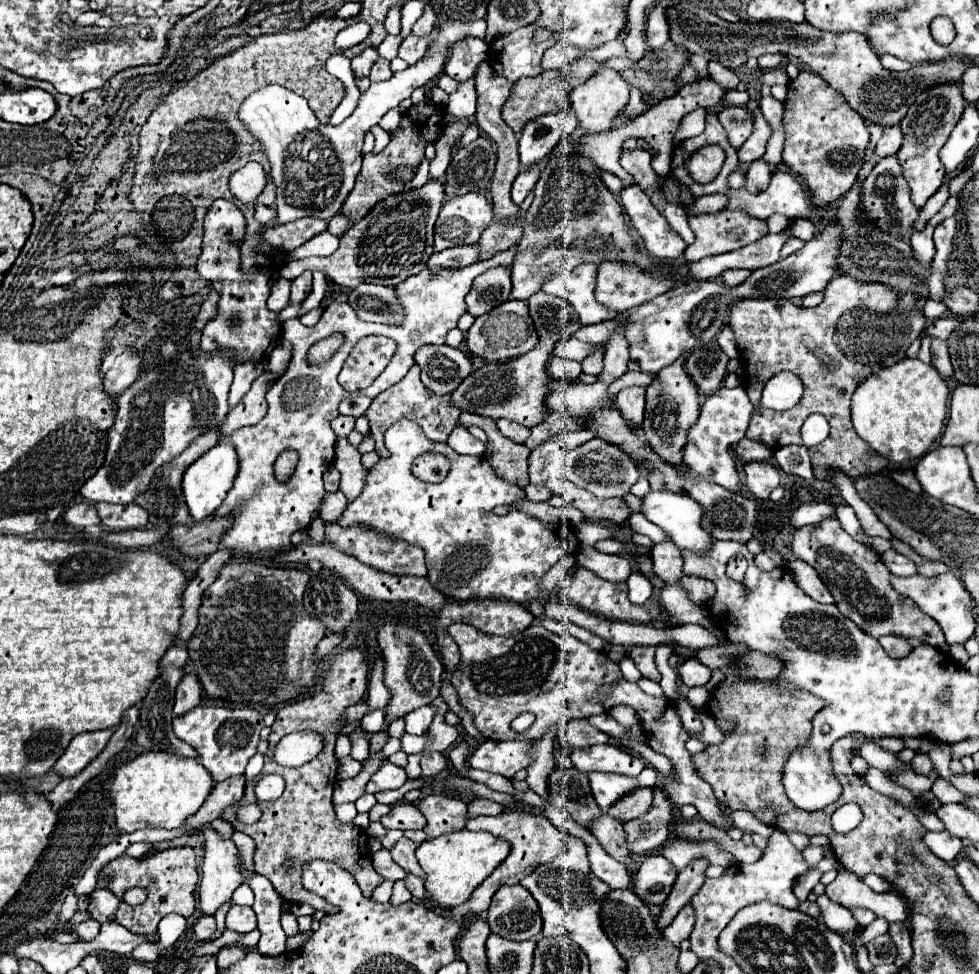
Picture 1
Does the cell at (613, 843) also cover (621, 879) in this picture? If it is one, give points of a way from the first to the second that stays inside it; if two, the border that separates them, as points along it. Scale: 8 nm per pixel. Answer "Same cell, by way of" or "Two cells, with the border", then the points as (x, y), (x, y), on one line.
Two cells, with the border (589, 832), (597, 838), (601, 846), (610, 854), (610, 857), (622, 862), (622, 865), (626, 867), (631, 876)

